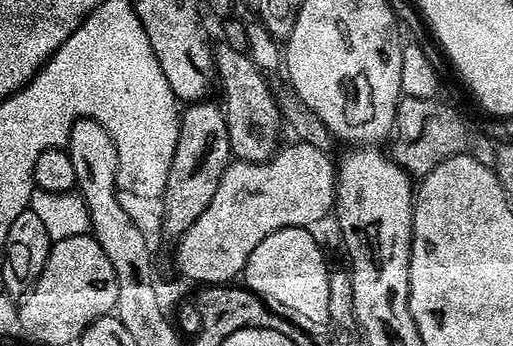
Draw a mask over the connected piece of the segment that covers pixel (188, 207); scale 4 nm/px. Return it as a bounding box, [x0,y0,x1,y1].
[163,100,233,240]

